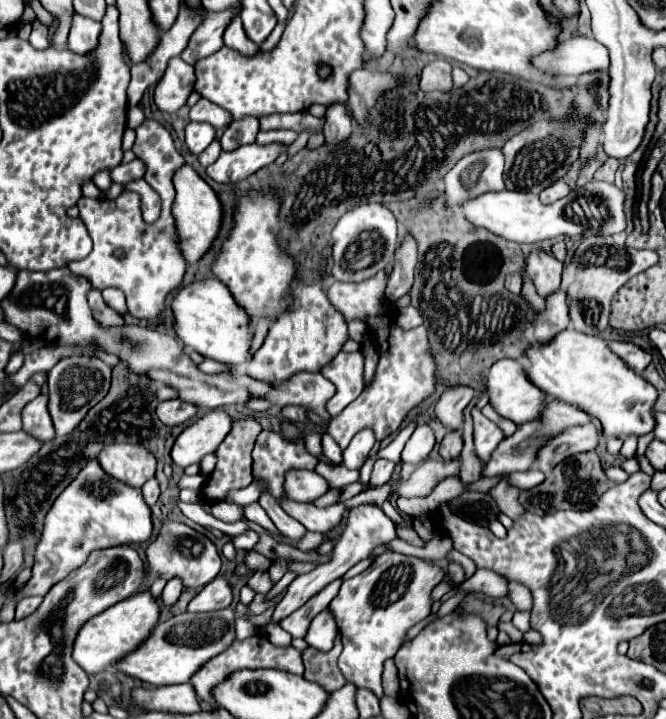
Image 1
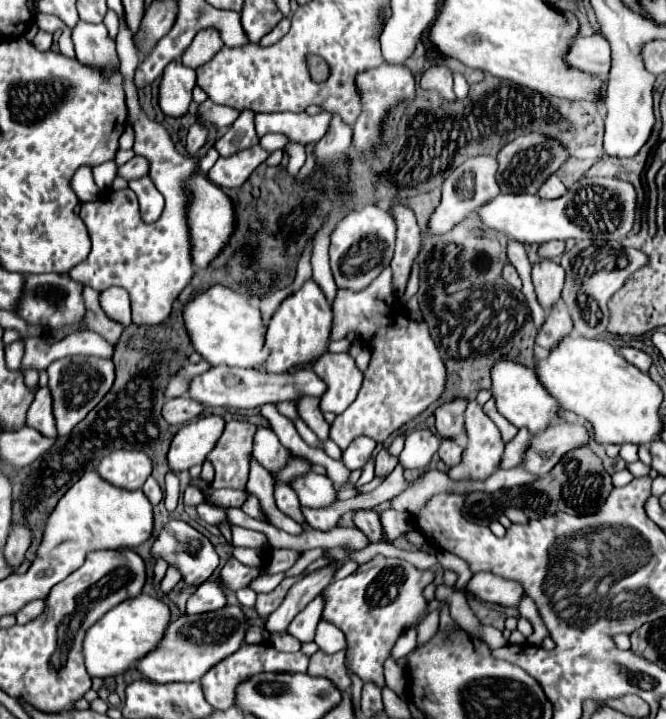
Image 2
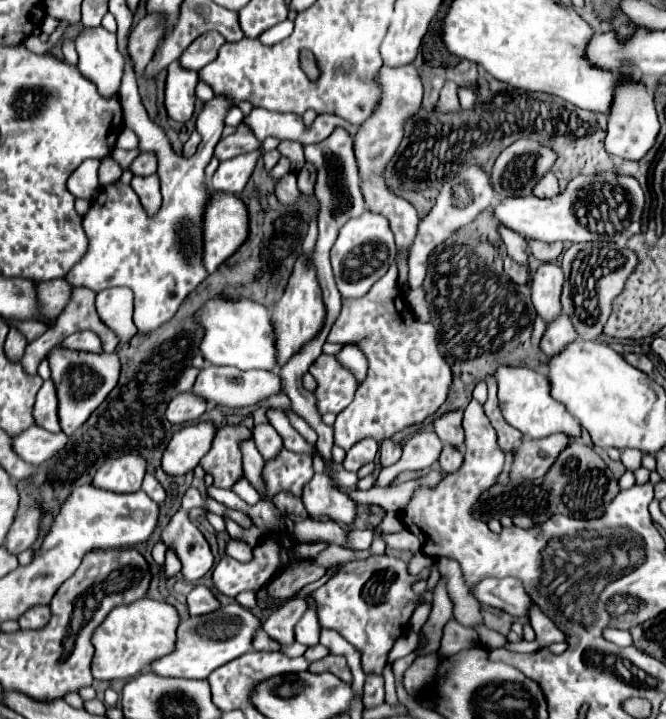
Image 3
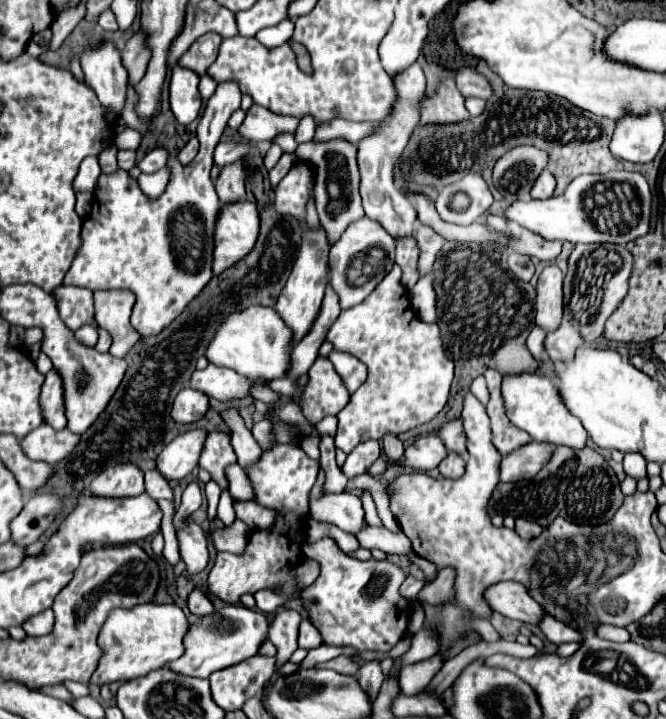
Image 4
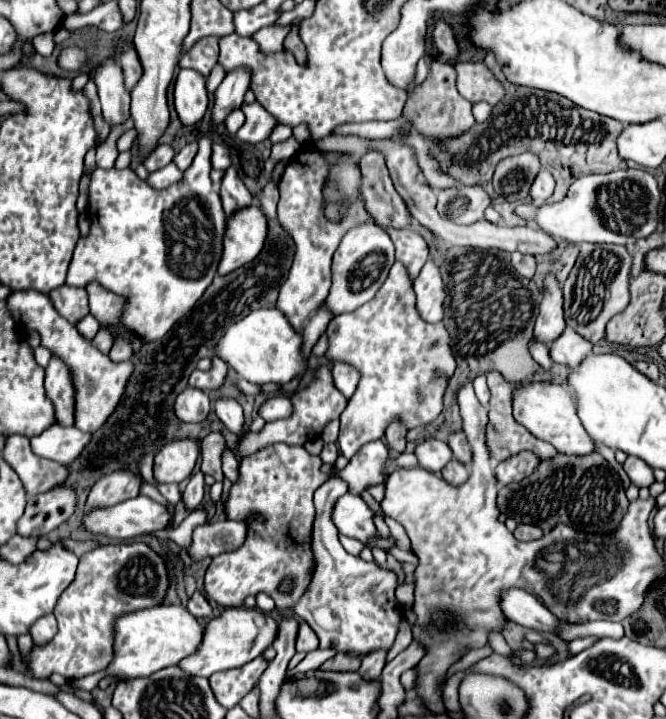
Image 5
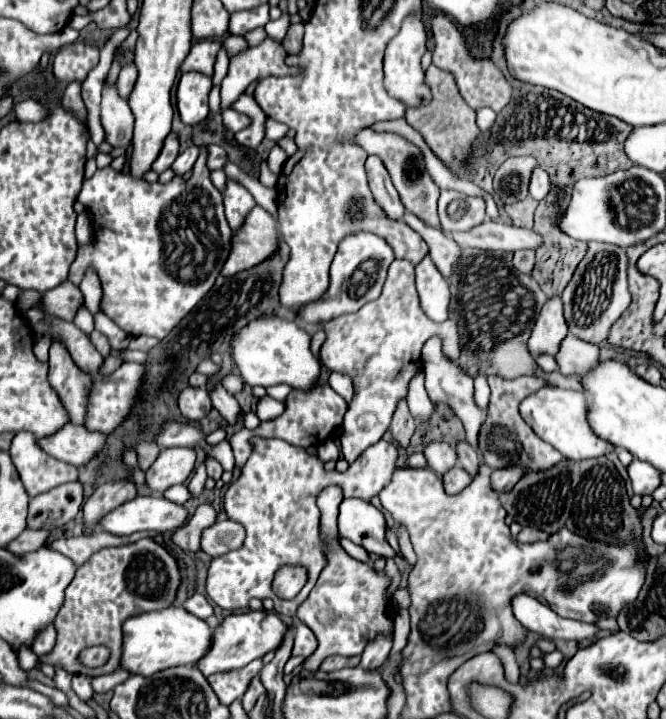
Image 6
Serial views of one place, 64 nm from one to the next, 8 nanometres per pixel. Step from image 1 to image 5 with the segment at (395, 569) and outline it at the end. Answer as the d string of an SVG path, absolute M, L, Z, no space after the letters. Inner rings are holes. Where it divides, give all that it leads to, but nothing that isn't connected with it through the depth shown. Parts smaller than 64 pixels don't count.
M324 444L322 452L320 452L320 458L324 464L330 464L332 470L336 470L336 458L338 458L338 448L336 444ZM330 476L314 492L316 520L312 534L312 554L316 560L316 570L312 582L306 588L306 594L294 606L294 612L316 632L320 648L332 646L340 652L390 650L402 622L402 614L398 612L400 604L394 596L398 576L392 570L386 570L376 562L364 562L362 558L352 556L342 548L338 530L330 518L330 510L334 508L336 498L346 492L348 484L338 476Z

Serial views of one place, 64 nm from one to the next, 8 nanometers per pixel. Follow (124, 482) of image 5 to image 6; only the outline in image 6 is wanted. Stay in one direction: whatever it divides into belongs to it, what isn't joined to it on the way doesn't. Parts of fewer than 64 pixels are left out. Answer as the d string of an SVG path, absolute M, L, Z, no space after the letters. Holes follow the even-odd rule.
M116 480L98 486L82 506L86 532L98 528L98 520L102 518L102 514L112 512L114 508L132 500L134 496L136 496L136 486L132 480Z

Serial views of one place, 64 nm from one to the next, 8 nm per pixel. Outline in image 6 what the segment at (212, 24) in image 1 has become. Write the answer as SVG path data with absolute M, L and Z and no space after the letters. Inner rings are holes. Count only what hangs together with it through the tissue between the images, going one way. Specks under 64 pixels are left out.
M198 40L198 42L194 42L186 60L182 62L180 70L182 72L196 70L196 72L210 76L214 72L214 62L216 62L218 50L220 50L218 40Z

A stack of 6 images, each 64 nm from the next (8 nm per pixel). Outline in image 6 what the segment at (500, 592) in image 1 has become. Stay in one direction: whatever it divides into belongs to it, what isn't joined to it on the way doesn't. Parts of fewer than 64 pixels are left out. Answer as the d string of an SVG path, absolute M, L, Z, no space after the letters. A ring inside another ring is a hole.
M518 594L512 598L512 614L526 630L550 640L584 640L598 632L594 624L568 620L554 614L530 594Z

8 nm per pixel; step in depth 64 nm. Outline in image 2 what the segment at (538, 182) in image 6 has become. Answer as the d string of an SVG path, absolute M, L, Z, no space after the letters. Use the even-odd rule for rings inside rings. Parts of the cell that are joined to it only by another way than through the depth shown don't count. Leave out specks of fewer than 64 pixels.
M550 176L548 182L542 186L542 190L538 190L538 196L546 198L546 200L554 200L564 194L566 194L566 186L562 184L562 180L558 176Z

